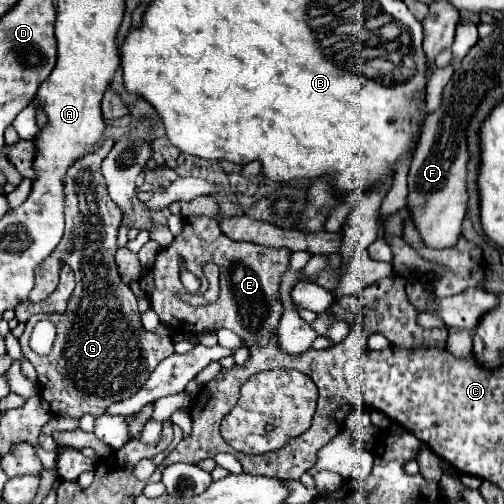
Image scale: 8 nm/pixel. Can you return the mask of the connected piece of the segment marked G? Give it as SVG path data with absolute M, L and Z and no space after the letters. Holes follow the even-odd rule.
M106 138L94 152L86 154L84 158L78 158L70 170L64 176L64 210L66 210L66 226L68 226L68 238L70 232L76 232L76 248L74 252L68 256L64 250L54 250L44 262L64 262L70 268L74 268L78 286L70 296L68 302L68 310L64 314L36 314L26 322L26 330L24 334L18 338L20 348L24 352L24 356L32 362L32 366L36 368L38 374L38 386L40 390L50 390L52 400L50 410L56 416L70 416L70 418L82 418L84 414L92 414L94 418L100 418L104 414L104 410L118 400L126 400L132 394L136 394L136 390L140 390L140 386L144 386L144 382L148 380L148 376L152 374L152 370L168 356L172 356L174 352L174 344L170 336L156 336L152 332L146 332L142 322L140 322L140 312L138 312L138 302L130 290L128 284L124 284L118 276L116 270L116 262L114 262L114 254L116 254L116 236L118 236L118 228L122 222L122 212L120 208L112 202L112 198L108 196L106 190L106 182L100 174L100 164L102 160L108 156L110 148L114 146L112 138ZM42 318L48 318L50 322L54 322L58 334L56 334L56 342L54 348L48 356L38 356L28 348L28 338L30 332L34 328L34 324Z

